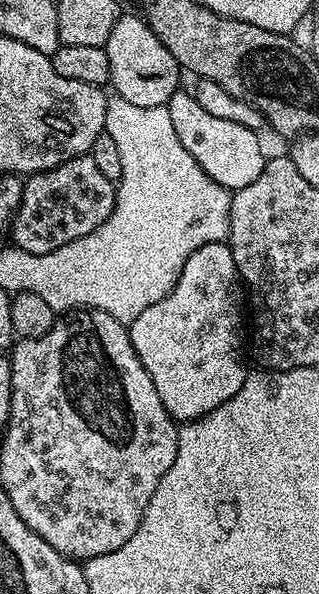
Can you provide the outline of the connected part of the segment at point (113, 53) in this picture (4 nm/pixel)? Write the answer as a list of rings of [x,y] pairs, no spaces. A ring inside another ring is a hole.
[[[148,26],[142,28],[114,29],[113,36],[108,38],[106,53],[108,54],[108,70],[110,71],[109,87],[124,102],[132,102],[135,106],[156,106],[164,108],[170,103],[172,94],[179,91],[178,75],[180,69],[176,58],[168,54],[168,46],[156,38],[156,34]]]

